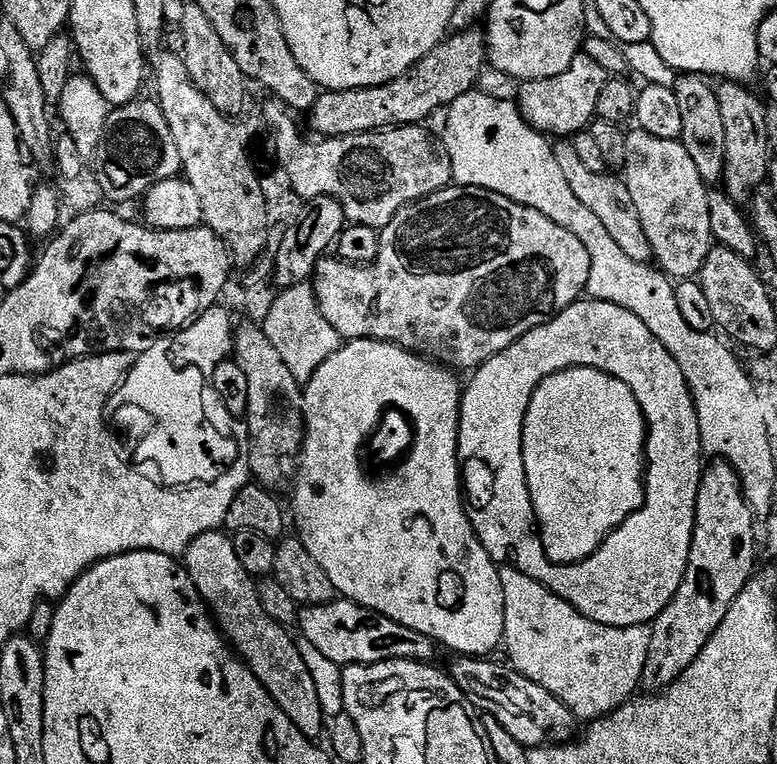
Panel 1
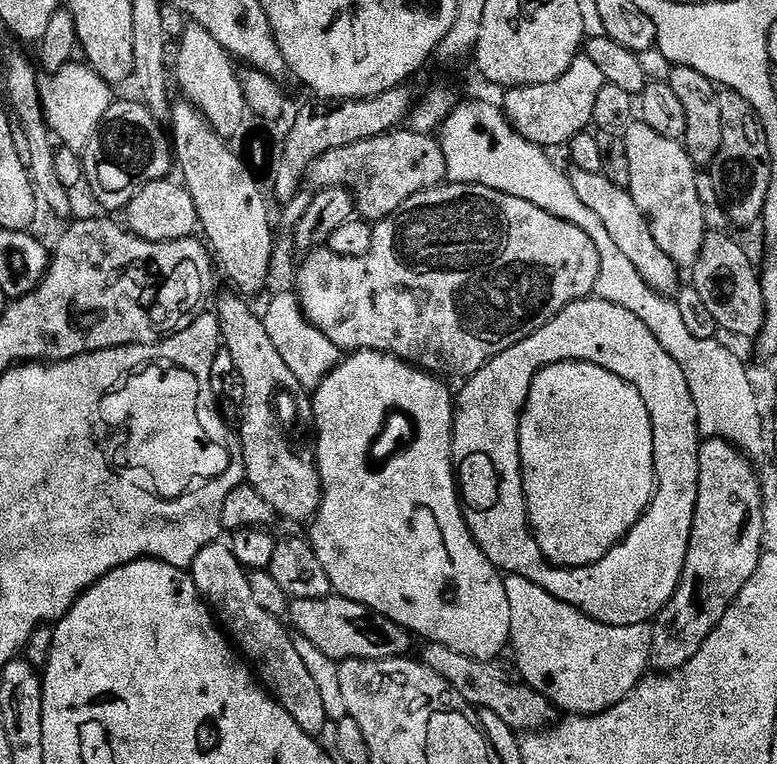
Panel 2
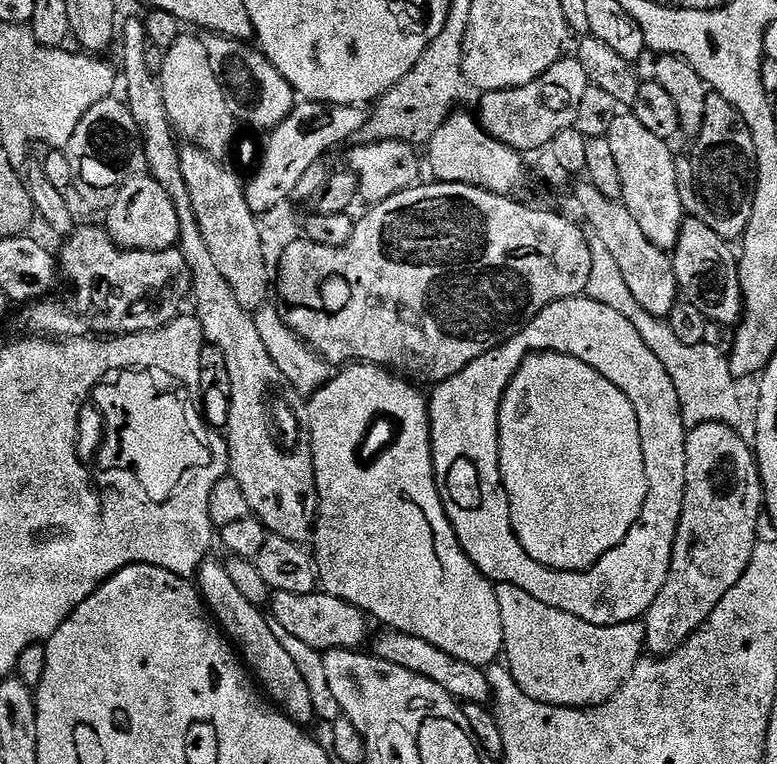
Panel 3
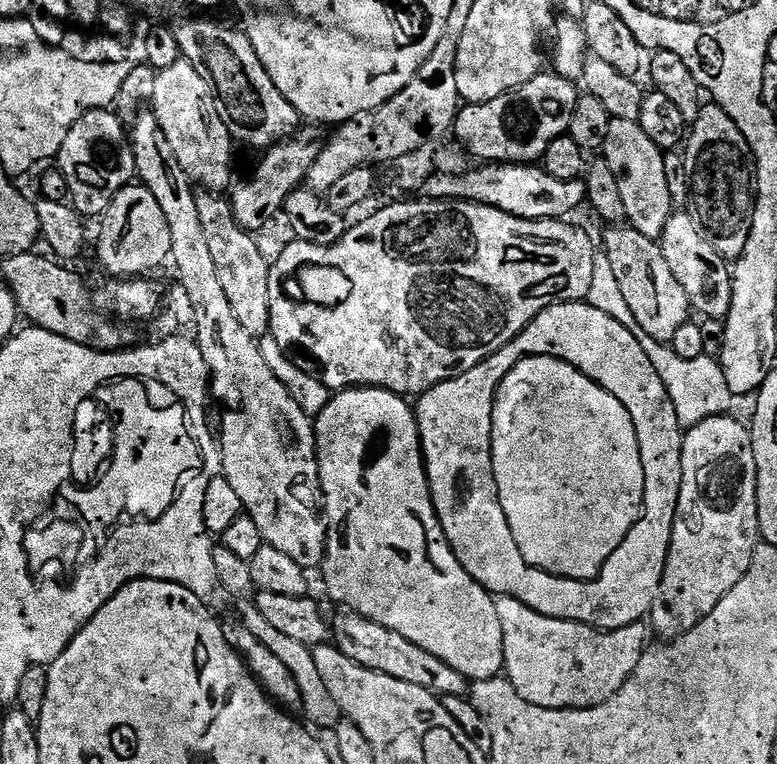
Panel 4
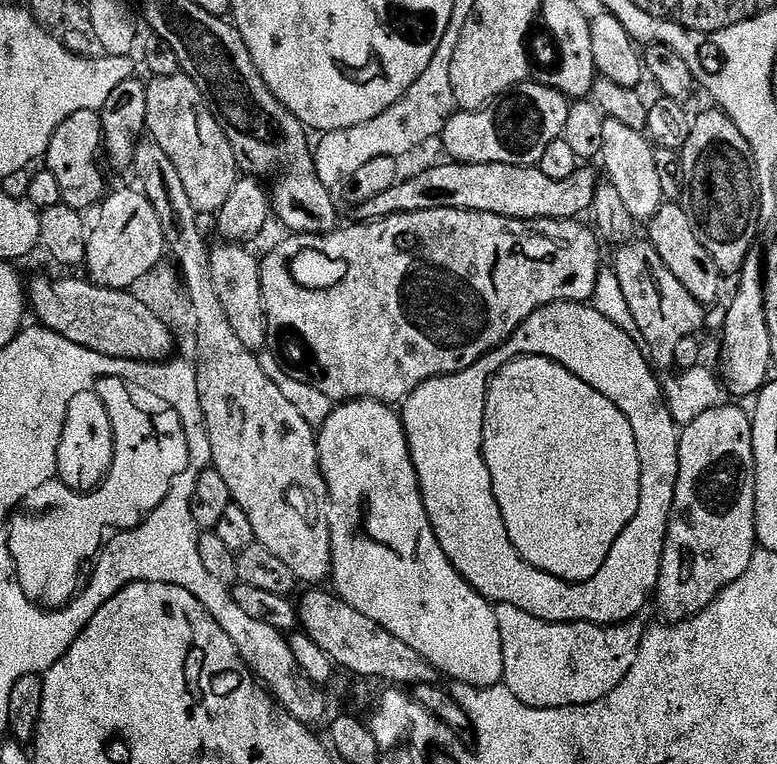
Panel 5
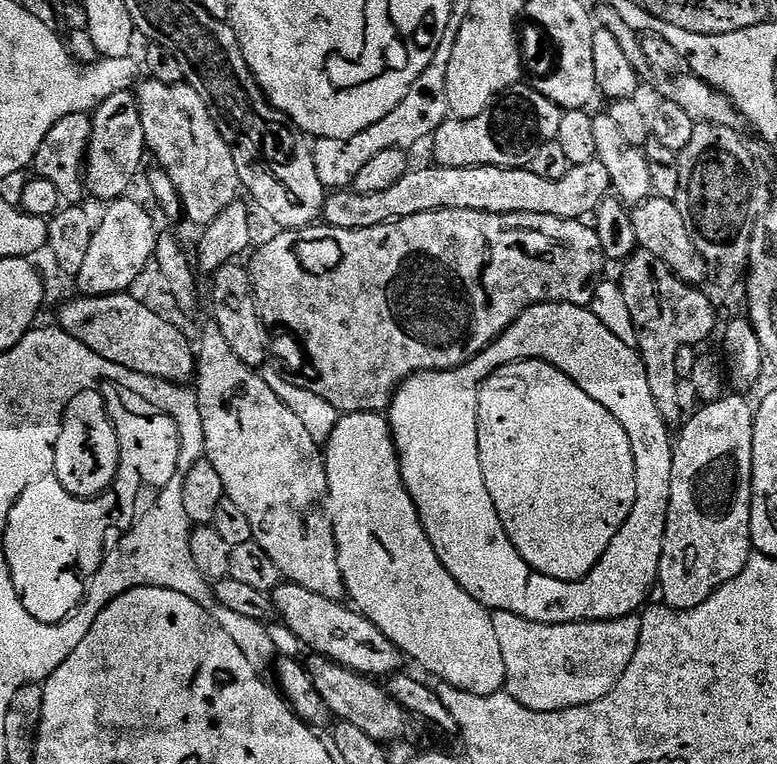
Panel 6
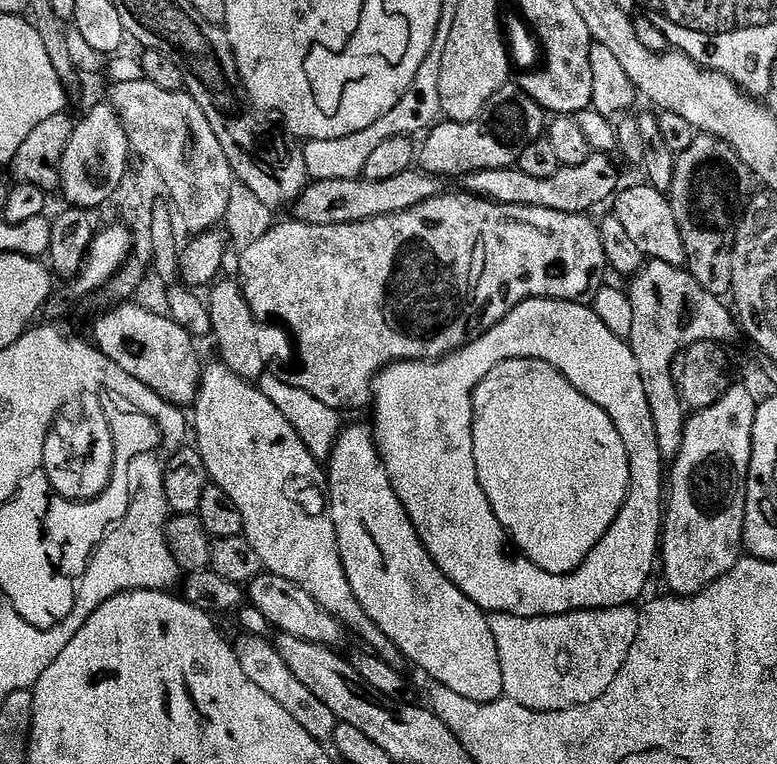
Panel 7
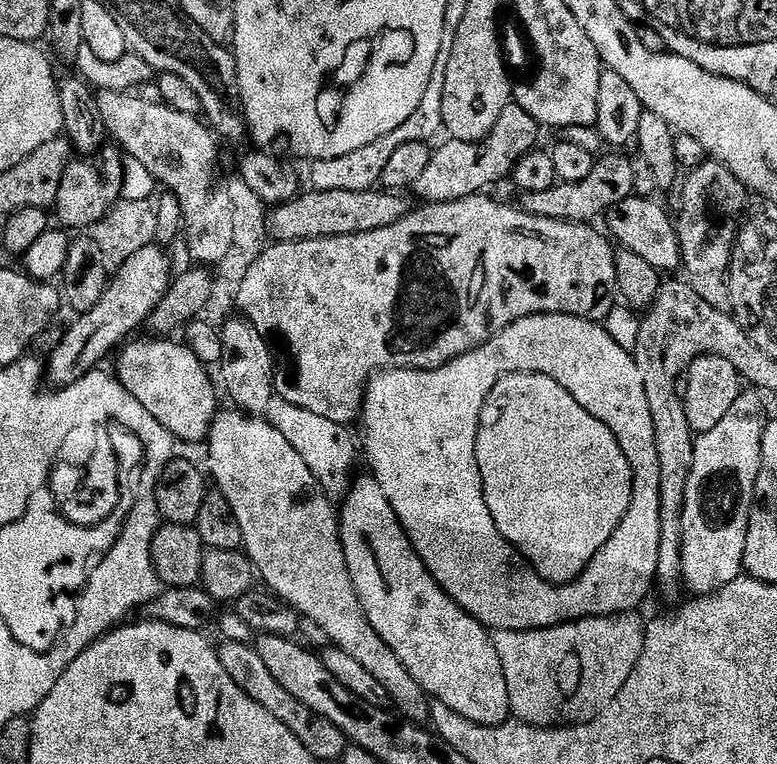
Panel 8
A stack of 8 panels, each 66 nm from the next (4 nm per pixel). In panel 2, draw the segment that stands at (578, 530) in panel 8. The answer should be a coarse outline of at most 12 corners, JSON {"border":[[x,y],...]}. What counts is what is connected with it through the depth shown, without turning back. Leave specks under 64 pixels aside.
{"border":[[547,364],[520,413],[528,524],[596,564],[656,493],[642,394]]}

